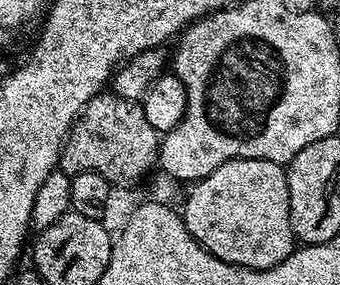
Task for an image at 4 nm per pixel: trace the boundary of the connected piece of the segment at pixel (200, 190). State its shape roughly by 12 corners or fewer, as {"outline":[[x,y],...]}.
{"outline":[[237,157],[190,188],[187,231],[227,263],[295,248],[282,166]]}

